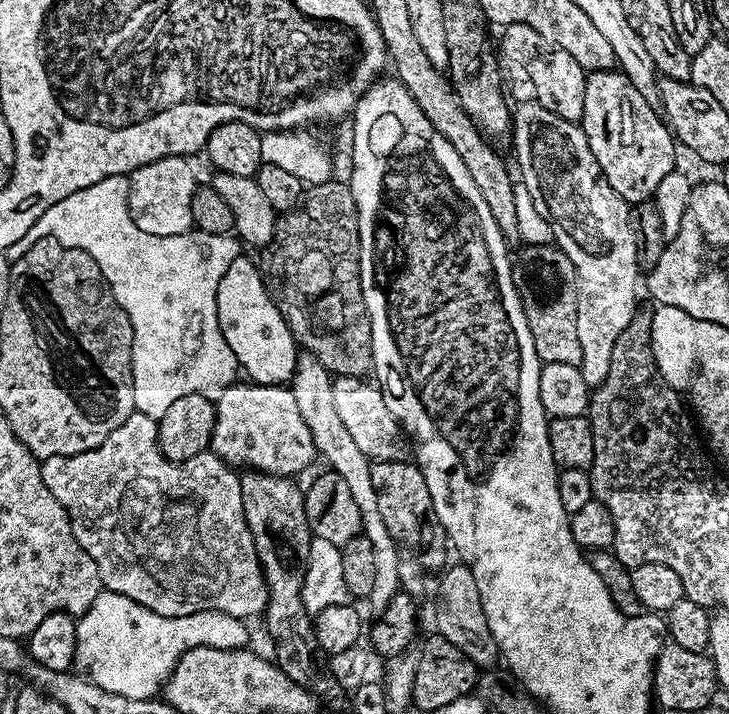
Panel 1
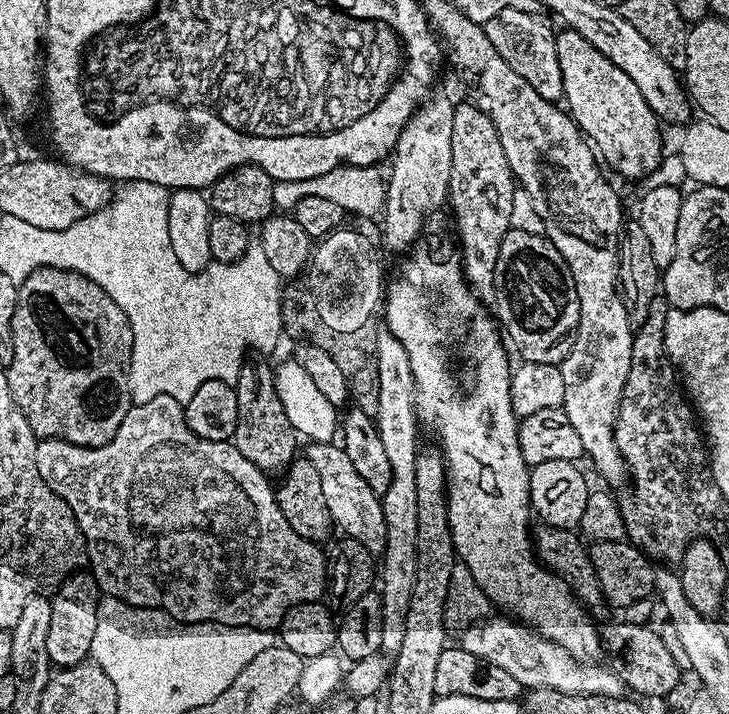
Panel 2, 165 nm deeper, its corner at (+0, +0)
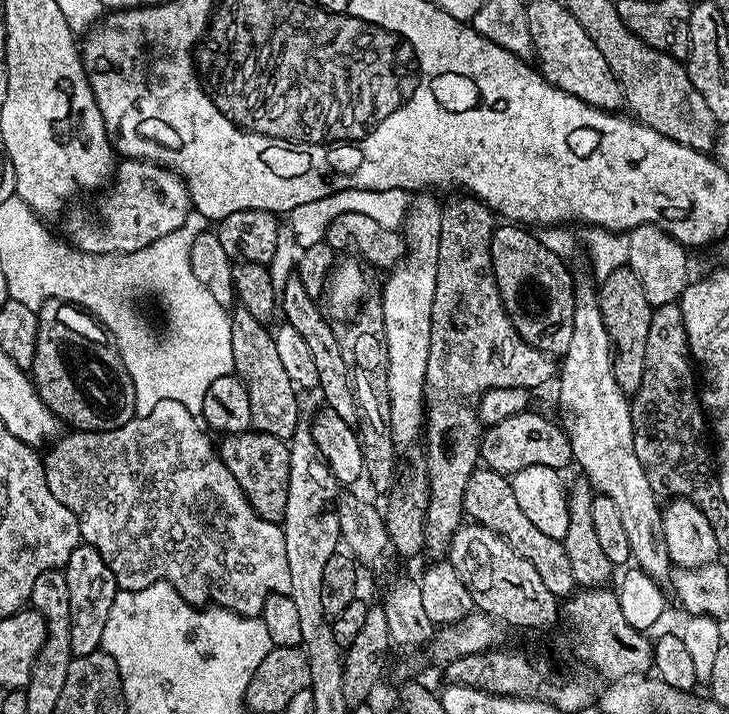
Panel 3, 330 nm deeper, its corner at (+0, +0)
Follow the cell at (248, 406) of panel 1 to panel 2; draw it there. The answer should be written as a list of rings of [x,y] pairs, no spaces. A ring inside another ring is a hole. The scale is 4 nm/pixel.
[[[335,443],[316,444],[312,449],[310,459],[318,470],[319,492],[326,498],[333,521],[344,531],[341,533],[347,539],[362,542],[370,550],[383,549],[386,526],[380,496],[358,478],[358,470],[345,462],[343,451]]]

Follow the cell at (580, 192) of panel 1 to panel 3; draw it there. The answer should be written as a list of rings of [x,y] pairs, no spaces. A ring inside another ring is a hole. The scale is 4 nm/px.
[[[591,279],[588,280],[575,281],[574,338],[570,338],[570,346],[563,352],[558,364],[560,400],[572,415],[572,425],[567,425],[566,431],[572,442],[575,463],[584,467],[583,475],[588,483],[599,495],[610,498],[618,506],[635,567],[644,571],[650,579],[664,582],[671,577],[674,565],[664,541],[662,508],[634,450],[632,405],[618,386],[612,361],[612,339],[608,337],[602,318],[598,288]]]

